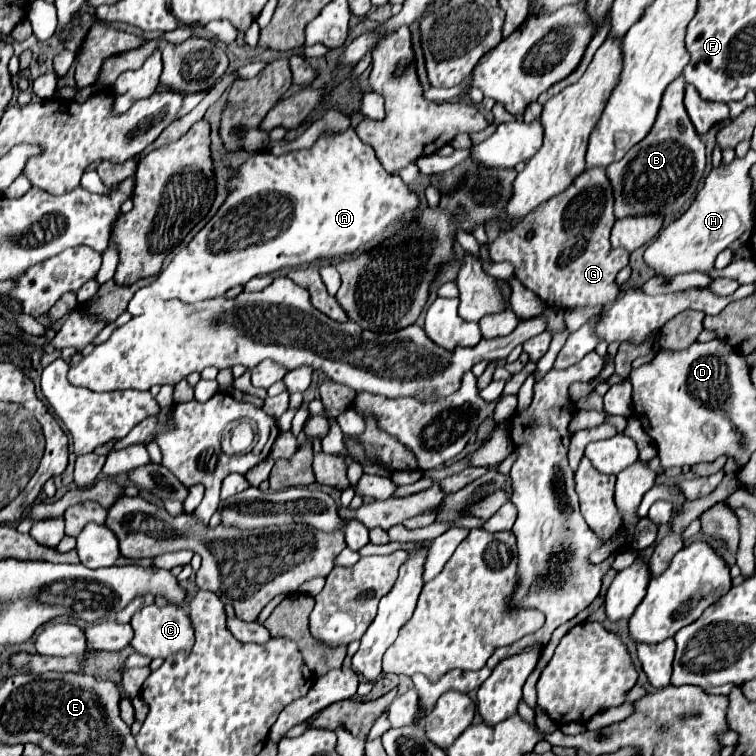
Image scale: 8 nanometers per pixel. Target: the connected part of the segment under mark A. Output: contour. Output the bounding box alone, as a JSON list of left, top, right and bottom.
[127,126,419,316]

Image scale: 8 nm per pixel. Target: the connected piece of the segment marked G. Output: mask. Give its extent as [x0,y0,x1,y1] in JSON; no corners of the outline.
[489,168,629,306]

